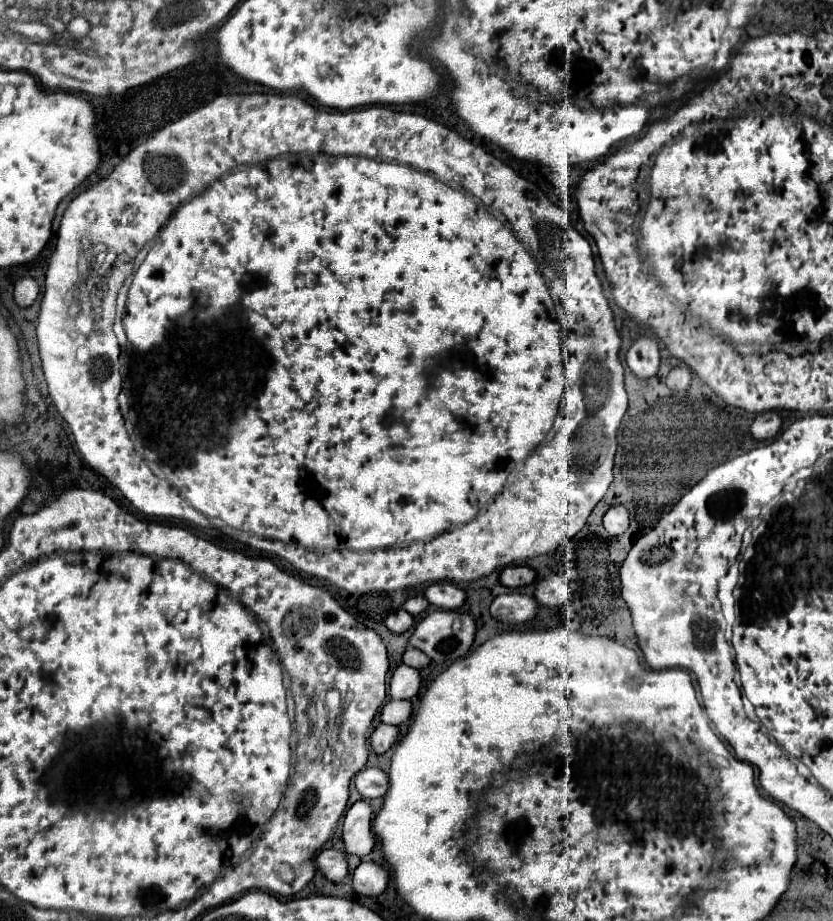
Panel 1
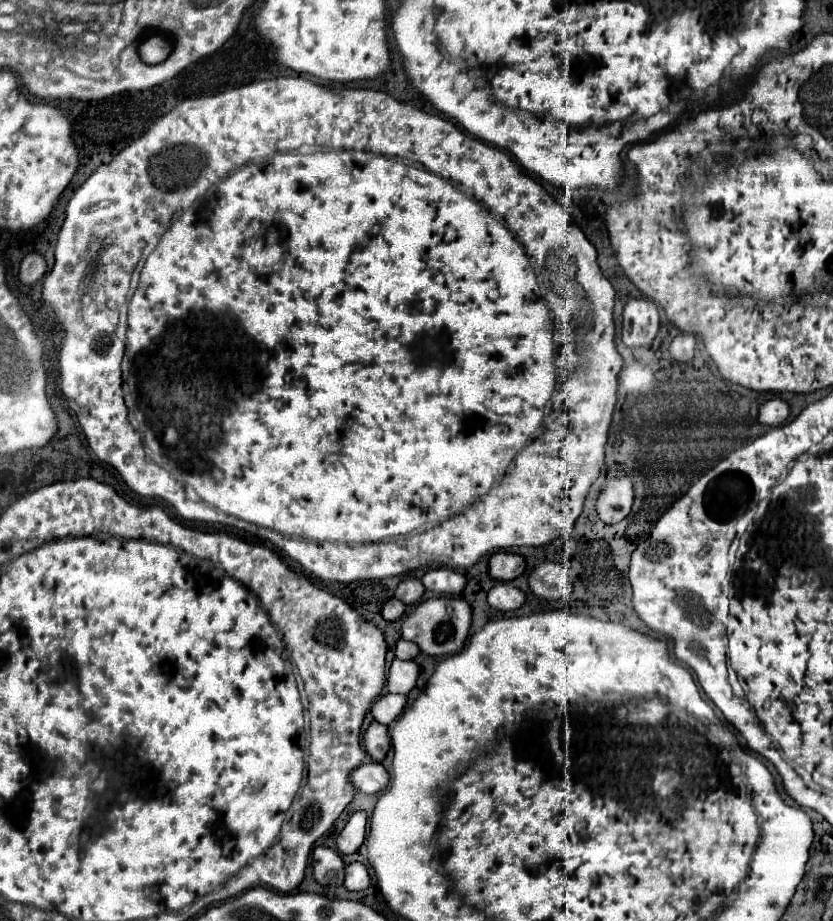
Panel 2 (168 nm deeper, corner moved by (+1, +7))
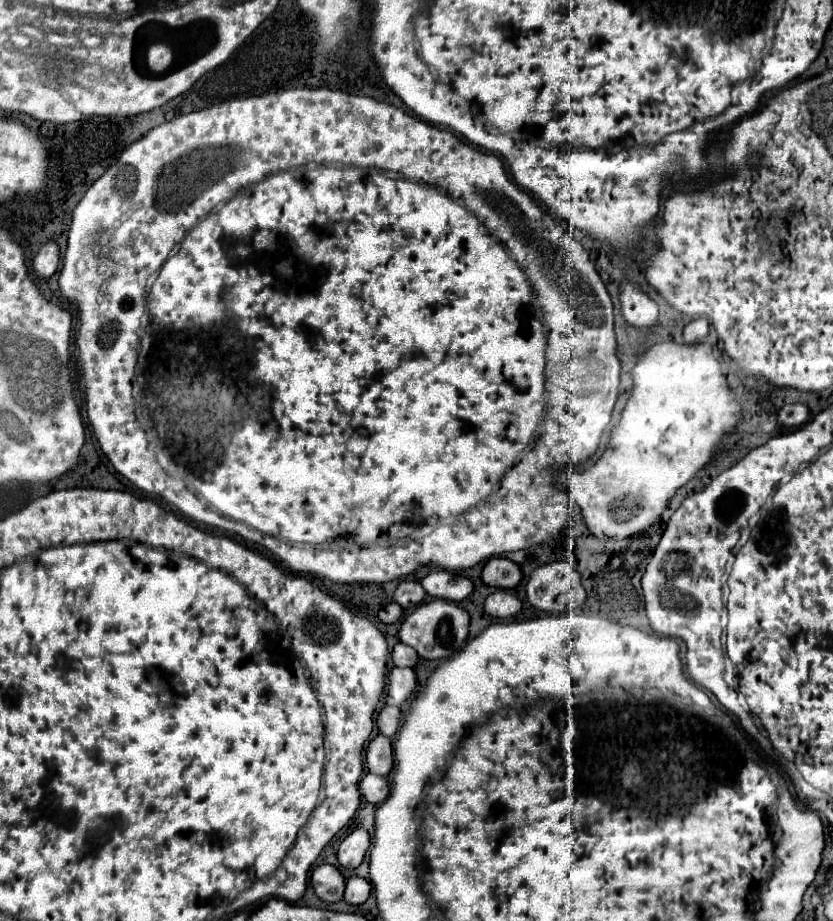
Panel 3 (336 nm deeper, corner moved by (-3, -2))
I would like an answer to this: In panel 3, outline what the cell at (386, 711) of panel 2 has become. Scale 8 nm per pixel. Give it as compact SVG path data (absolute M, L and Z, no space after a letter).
M384 707L378 713L378 729L380 729L380 733L392 737L400 727L400 719L402 719L402 713L400 713L398 707Z

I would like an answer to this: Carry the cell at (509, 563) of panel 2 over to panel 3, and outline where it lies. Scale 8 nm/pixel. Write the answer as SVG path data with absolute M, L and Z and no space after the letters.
M504 557L490 559L482 571L482 581L498 589L512 589L520 583L520 579L522 579L520 567L514 561Z

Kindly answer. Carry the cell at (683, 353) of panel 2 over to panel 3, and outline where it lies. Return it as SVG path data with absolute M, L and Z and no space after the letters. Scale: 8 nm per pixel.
M704 317L694 319L684 329L684 343L700 343L708 335L708 321Z

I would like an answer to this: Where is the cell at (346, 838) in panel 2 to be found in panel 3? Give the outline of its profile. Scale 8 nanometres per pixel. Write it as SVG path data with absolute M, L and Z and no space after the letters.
M366 829L352 831L338 849L338 861L344 869L356 869L370 847L370 835Z

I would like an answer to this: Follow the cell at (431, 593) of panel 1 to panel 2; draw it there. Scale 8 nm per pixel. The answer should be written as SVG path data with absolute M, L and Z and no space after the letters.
M432 568L422 576L422 584L436 594L458 596L466 586L466 578L450 568Z

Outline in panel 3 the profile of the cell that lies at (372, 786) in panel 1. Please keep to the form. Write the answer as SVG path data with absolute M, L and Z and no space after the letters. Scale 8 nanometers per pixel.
M366 773L366 775L364 775L364 779L360 781L360 793L364 795L364 799L366 799L368 803L378 805L378 803L382 803L382 801L388 797L390 787L388 787L386 777Z

